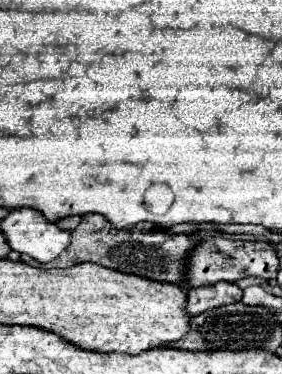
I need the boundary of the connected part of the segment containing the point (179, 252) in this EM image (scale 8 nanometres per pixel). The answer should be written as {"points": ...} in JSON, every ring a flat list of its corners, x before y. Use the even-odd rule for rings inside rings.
{"points":[[91,214,89,220,85,220,85,216,81,218,79,226,73,230,73,238,71,238,69,246,61,252,61,256,57,256,55,260,51,260,47,264,37,262,37,266,49,270,49,268,69,268,69,266,75,266,81,262,95,262,95,264,101,264,101,266,107,266,113,270,135,272,141,278,183,286,185,284,183,272,187,268,191,248,195,248,195,244,199,244,199,242,201,242,201,238,187,236,187,234,183,236,183,234,169,234,169,232,115,230,115,228,111,228,111,224,107,224,107,220,103,216],[85,228,87,228,87,234,85,234]]}

